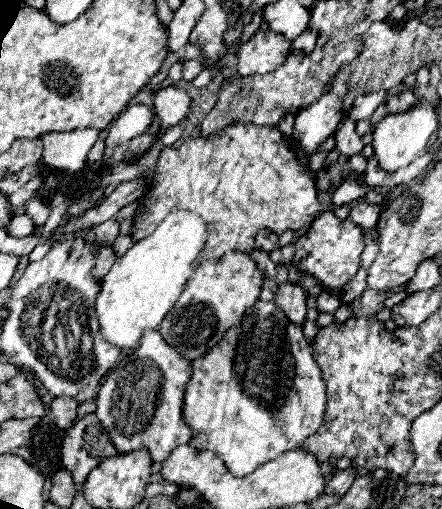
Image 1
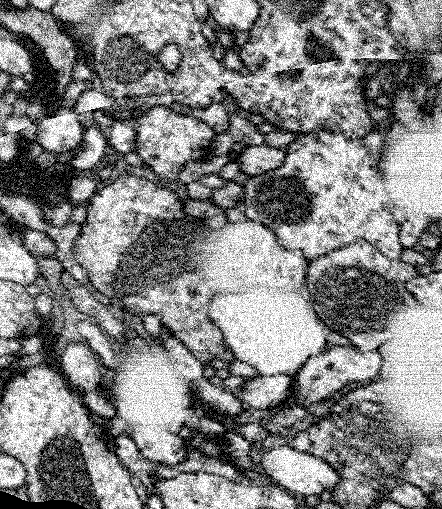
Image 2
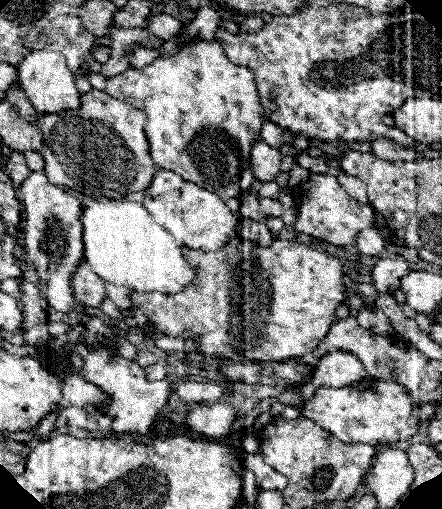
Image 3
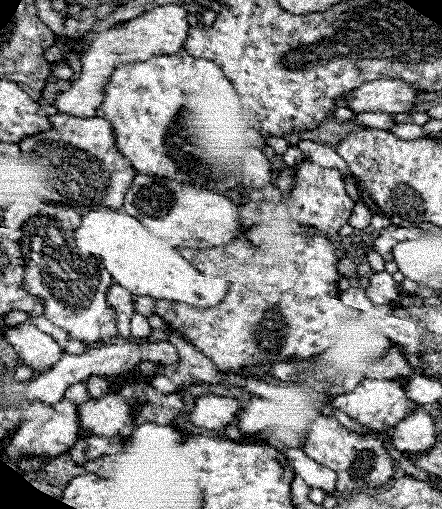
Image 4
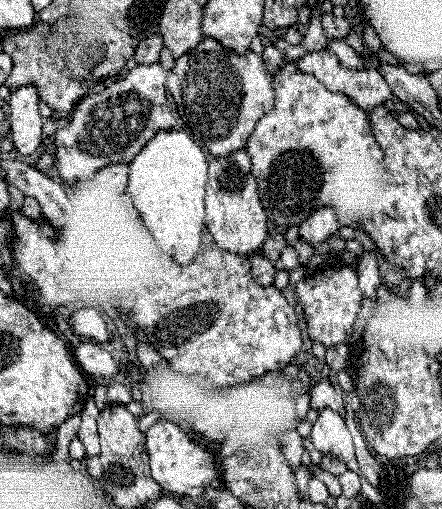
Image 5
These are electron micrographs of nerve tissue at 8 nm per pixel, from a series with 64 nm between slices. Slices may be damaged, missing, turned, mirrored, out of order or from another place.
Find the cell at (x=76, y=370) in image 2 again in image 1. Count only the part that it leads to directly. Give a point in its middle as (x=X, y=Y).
(x=173, y=103)

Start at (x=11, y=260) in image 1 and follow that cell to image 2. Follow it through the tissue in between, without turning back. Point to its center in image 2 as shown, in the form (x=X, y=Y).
(x=301, y=472)

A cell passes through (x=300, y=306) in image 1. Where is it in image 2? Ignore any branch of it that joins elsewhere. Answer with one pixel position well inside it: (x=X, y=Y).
(x=258, y=158)

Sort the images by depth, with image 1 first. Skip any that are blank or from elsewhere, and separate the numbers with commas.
1, 4, 5, 3, 2

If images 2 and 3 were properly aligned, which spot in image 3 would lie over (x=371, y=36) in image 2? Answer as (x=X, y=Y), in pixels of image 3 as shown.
(x=313, y=33)

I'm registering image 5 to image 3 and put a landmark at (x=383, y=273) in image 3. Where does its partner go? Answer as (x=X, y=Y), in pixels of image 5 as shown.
(x=319, y=386)

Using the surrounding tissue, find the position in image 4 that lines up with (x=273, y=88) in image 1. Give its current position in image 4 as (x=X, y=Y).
(x=367, y=369)

